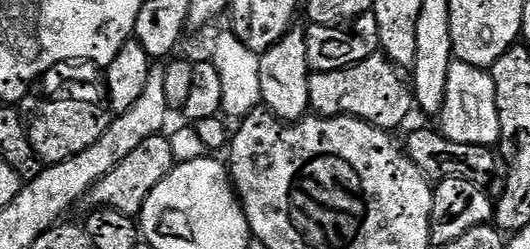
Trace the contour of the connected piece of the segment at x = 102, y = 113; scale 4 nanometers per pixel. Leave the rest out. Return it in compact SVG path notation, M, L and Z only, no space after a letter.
M47 98L28 119L28 137L32 141L32 149L42 158L43 164L49 165L68 161L68 157L76 157L76 153L84 153L84 149L96 145L104 133L108 133L108 125L112 125L114 115L109 106L88 101L60 101Z

